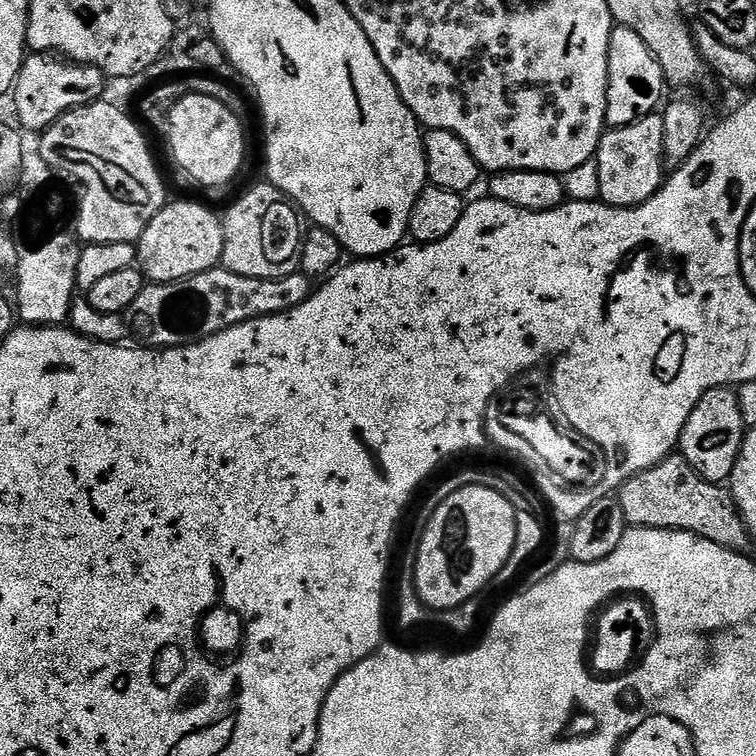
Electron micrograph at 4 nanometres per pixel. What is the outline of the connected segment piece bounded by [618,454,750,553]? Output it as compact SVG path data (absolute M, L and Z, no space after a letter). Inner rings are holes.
M673 454L658 462L653 468L623 481L618 488L622 514L629 525L638 528L665 528L671 532L689 532L718 542L718 546L731 552L747 553L750 537L740 512L736 509L731 491L727 487L711 484L686 462L683 456Z

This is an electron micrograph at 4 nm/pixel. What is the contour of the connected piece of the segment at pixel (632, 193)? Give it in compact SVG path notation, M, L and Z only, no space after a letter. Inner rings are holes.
M653 114L630 126L608 128L594 157L598 166L600 200L615 208L633 208L646 202L666 179L662 150L663 115Z

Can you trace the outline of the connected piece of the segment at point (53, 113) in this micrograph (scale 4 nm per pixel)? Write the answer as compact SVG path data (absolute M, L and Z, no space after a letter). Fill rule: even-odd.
M52 54L25 55L10 93L12 108L16 111L15 123L25 133L43 134L55 120L68 112L97 103L103 97L100 95L104 92L104 83L104 72L89 64L73 64Z

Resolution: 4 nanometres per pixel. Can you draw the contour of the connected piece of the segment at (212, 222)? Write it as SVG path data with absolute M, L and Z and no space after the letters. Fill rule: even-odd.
M192 200L165 203L136 244L138 267L144 273L145 281L154 284L169 284L202 274L217 267L223 258L223 219L219 215L215 216L206 205L195 204Z

